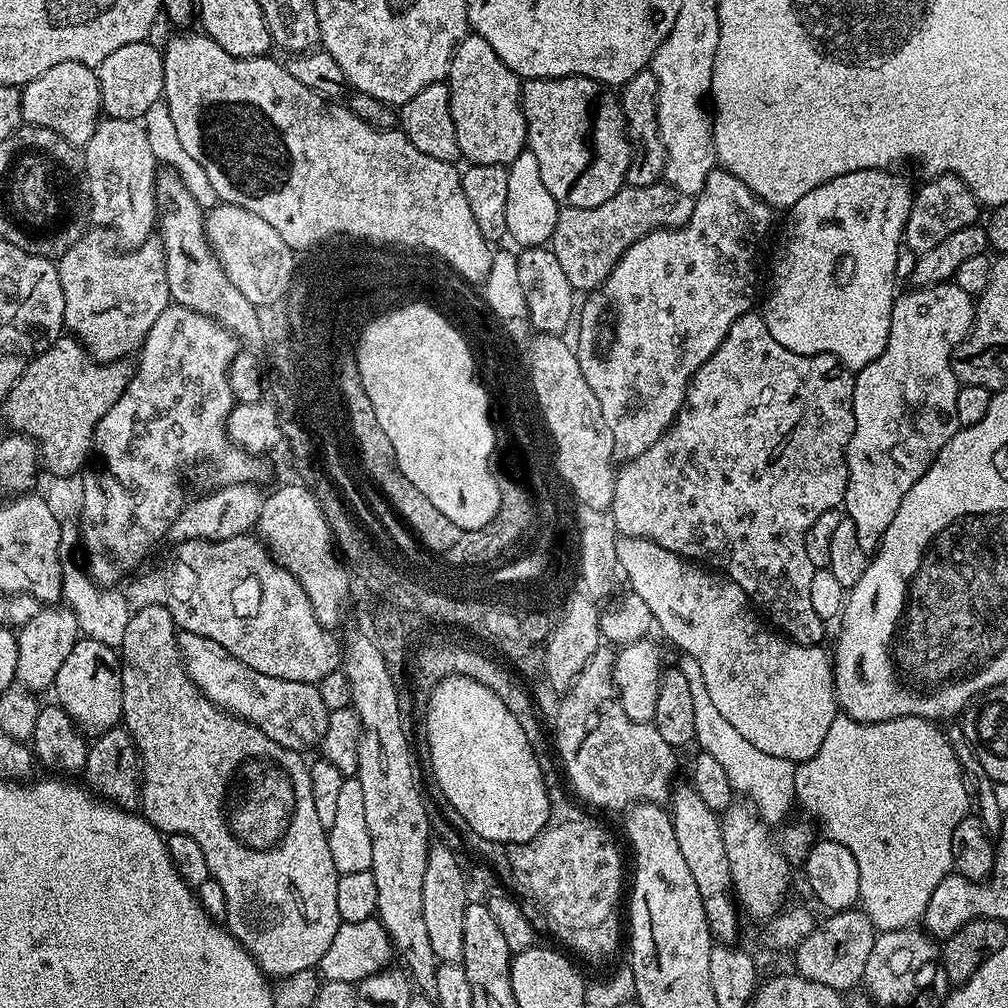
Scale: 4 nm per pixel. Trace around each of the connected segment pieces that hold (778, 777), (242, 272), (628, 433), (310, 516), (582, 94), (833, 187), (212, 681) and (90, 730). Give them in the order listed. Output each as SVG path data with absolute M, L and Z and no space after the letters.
M681 655L679 659L678 667L682 670L686 682L690 682L690 695L694 701L695 743L699 751L710 754L710 758L715 758L725 768L733 789L755 806L765 824L783 825L789 819L788 811L796 804L796 764L786 758L774 758L774 754L766 754L758 750L758 746L746 742L746 738L742 738L742 734L738 734L738 730L734 730L734 726L730 726L730 722L726 722L726 718L722 718L720 711L715 708L706 690L706 678L702 678L702 666L698 666L698 661L686 655Z
M220 202L209 209L205 222L208 241L225 274L255 307L272 305L291 289L296 273L295 249L284 242L278 230L259 218L258 214L237 204Z
M719 166L706 178L706 186L695 201L694 214L684 227L657 228L635 240L604 283L587 293L588 301L578 312L580 329L574 339L578 366L582 366L582 375L594 390L594 398L598 398L602 418L606 418L618 445L619 459L624 462L662 438L684 405L693 374L718 350L736 319L754 308L756 243L767 230L773 209L755 196L746 182Z
M284 482L281 488L274 489L272 493L269 491L265 495L262 512L258 514L254 532L260 543L268 549L272 559L277 560L298 581L302 590L306 590L312 603L314 618L318 618L323 628L333 629L335 616L337 613L346 612L346 604L350 600L347 590L349 570L338 555L330 526L327 525L322 509L318 506L318 501L311 490L300 482Z
M585 76L525 80L520 89L520 105L524 111L524 121L526 122L526 130L528 131L527 151L531 152L534 158L538 158L538 174L542 174L542 182L546 185L546 190L556 200L557 205L565 208L602 206L602 202L610 202L610 198L614 198L614 194L618 194L618 190L625 187L628 179L628 167L632 161L632 141L628 139L628 123L620 105L619 95L611 87L601 86L597 80L591 80Z
M867 168L858 170L850 174L842 174L798 198L791 208L787 209L788 221L784 224L784 237L780 240L780 245L776 248L776 257L772 260L772 285L768 288L768 297L764 300L762 315L766 322L766 330L770 330L770 335L778 341L781 346L786 346L794 354L830 354L838 358L840 363L849 370L859 370L865 368L882 350L886 350L886 338L890 334L890 318L892 317L892 307L896 305L898 295L898 279L895 267L898 265L898 252L904 239L904 227L906 218L910 218L910 206L914 195L913 185L908 185L900 176L895 176L895 171L882 168Z
M180 632L178 636L180 651L184 660L184 670L188 677L192 679L194 686L210 702L214 702L225 712L253 724L266 738L274 738L278 746L286 746L290 750L304 754L307 748L312 748L323 741L328 729L328 707L326 702L322 702L322 694L319 687L306 682L290 682L286 678L270 678L270 674L258 674L258 670L250 670L246 662L238 662L226 646L214 642L210 638L202 638L202 634L193 632Z
M87 638L77 640L74 650L58 669L58 678L54 685L55 692L55 703L64 708L66 714L70 714L72 721L79 726L80 731L89 737L95 738L106 730L117 727L122 720L122 674L120 673L119 651L102 642L94 642Z

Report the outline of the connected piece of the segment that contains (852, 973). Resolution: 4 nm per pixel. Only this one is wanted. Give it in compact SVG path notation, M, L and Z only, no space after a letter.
M856 906L825 916L821 924L819 921L818 930L812 931L794 950L795 971L810 982L820 982L822 986L830 986L834 991L844 994L847 988L863 981L866 958L870 958L870 950L874 950L878 930L868 915Z

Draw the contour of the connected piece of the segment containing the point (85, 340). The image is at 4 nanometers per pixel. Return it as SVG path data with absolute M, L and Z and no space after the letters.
M85 234L74 246L70 246L56 264L58 278L62 282L62 298L66 302L64 326L88 349L93 360L99 360L101 364L115 364L128 358L124 356L132 351L133 355L143 345L150 326L158 322L158 314L168 308L171 294L166 282L166 262L164 251L155 239L149 238L139 248L111 252L106 241L92 235Z

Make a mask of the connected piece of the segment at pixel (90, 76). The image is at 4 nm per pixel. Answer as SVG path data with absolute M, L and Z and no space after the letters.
M58 62L58 66L50 66L46 74L23 85L20 101L24 124L54 130L54 134L62 134L62 138L71 144L88 144L102 119L100 83L96 73L78 62Z

